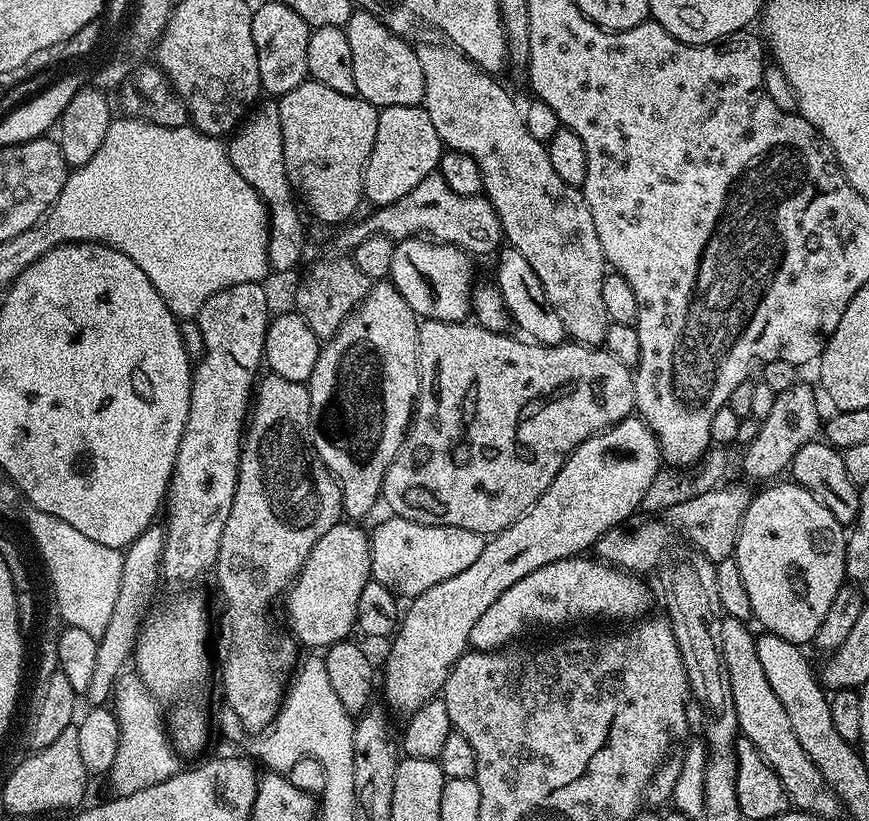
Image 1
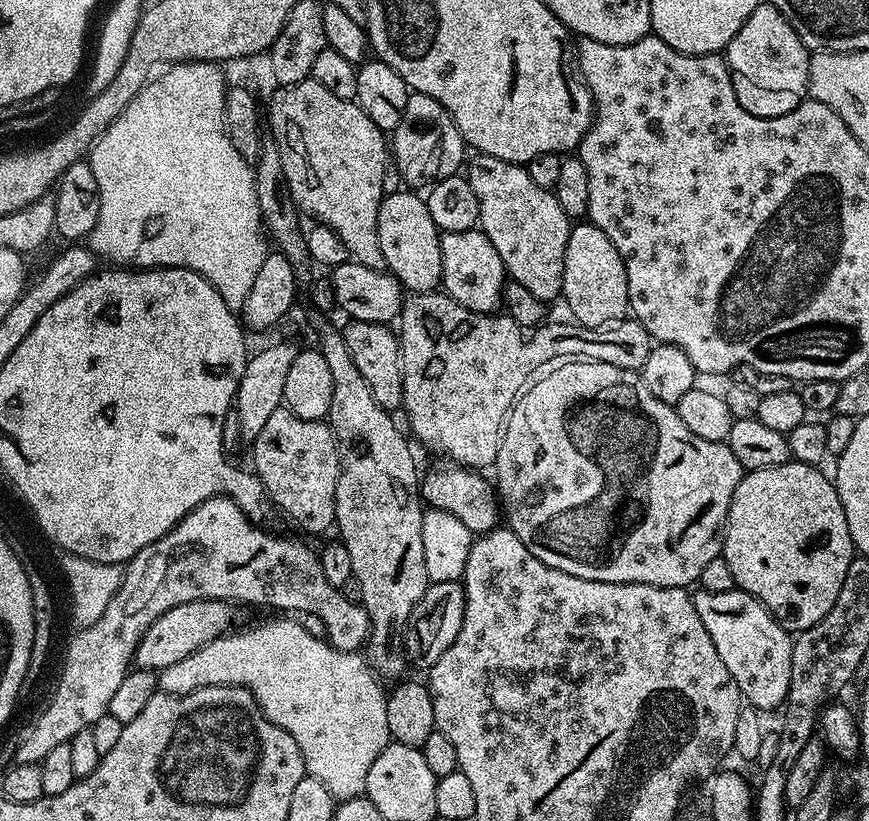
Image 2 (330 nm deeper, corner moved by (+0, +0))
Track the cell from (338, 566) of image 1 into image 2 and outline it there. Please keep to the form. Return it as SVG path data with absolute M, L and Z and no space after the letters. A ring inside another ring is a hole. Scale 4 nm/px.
M195 600L174 606L174 610L166 610L148 627L146 634L142 634L136 647L135 667L146 672L156 672L174 666L174 662L180 662L203 644L225 635L233 627L235 610L227 600Z

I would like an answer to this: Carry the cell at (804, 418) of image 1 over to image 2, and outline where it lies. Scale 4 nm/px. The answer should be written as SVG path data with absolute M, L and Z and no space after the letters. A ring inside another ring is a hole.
M572 358L549 367L516 397L516 403L500 433L495 468L494 485L502 505L503 519L507 527L518 534L518 538L522 538L526 550L530 550L534 558L546 562L546 566L554 566L554 570L562 570L578 578L615 584L649 584L663 588L688 588L699 581L702 566L706 566L706 562L710 562L717 551L717 541L715 544L712 539L715 536L717 539L722 525L727 521L728 507L742 475L738 458L730 454L727 443L710 442L706 438L698 438L698 434L690 434L690 430L686 430L686 425L682 423L682 418L678 418L675 407L662 402L662 398L654 398L654 394L646 390L646 382L639 371L583 358Z

